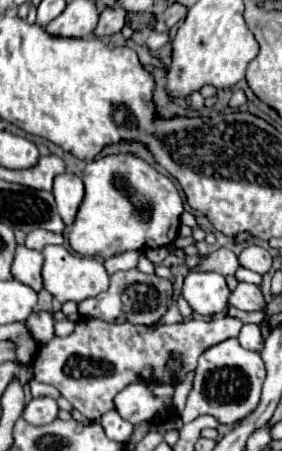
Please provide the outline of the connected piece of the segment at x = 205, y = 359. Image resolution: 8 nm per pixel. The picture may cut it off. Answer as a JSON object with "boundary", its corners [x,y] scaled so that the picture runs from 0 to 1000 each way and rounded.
{"boundary":[[[840,749],[777,758],[748,772],[734,772],[706,789],[706,812],[691,820],[684,860],[670,869],[663,900],[642,918],[642,931],[677,936],[713,918],[741,918],[777,940],[826,945],[826,940],[855,936],[869,922],[883,922],[918,900],[933,843],[940,843],[940,807],[933,807],[918,780],[855,772]]]}

